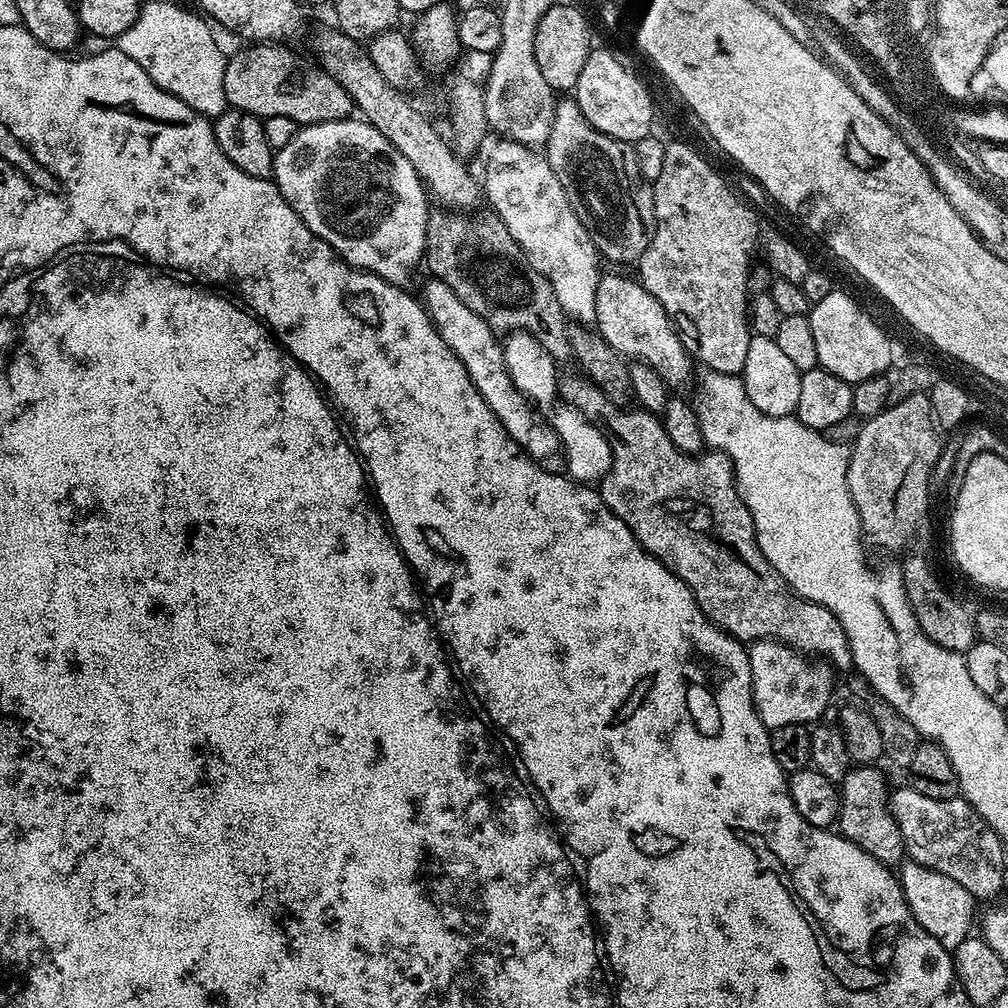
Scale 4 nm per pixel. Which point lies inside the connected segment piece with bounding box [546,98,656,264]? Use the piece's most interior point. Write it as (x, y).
(604, 181)

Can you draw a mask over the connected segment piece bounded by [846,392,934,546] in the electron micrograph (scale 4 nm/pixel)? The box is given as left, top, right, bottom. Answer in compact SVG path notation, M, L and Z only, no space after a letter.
M915 392L902 398L902 402L888 404L877 416L867 417L861 424L864 425L861 426L856 441L851 441L850 444L846 482L850 498L858 510L861 533L866 537L867 543L888 546L891 545L891 536L894 534L894 502L898 490L901 489L902 478L905 477L909 465L912 465L913 455L922 445L922 437L934 428L932 407L924 392Z

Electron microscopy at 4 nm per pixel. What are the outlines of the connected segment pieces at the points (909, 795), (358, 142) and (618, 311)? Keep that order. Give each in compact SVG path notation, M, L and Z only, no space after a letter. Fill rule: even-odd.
M904 786L891 793L890 807L902 834L905 853L913 863L953 879L974 900L991 901L1001 895L1005 847L967 800L926 798L926 794Z
M325 118L321 124L305 124L299 130L296 130L300 132L294 133L281 146L280 152L278 148L275 153L272 162L271 179L274 181L276 189L282 194L282 198L286 198L288 205L298 214L298 218L302 218L302 222L306 222L306 226L314 235L329 244L336 251L337 256L342 257L346 263L360 269L362 272L373 272L378 278L382 278L399 288L407 289L409 287L408 283L412 280L412 275L416 272L416 267L419 264L421 267L422 261L425 259L425 249L428 246L430 231L428 202L430 203L430 196L425 189L424 181L415 172L414 166L402 156L399 150L374 125L369 124L364 118L357 118L358 120L336 119Z
M601 275L598 294L594 298L595 331L621 356L632 362L652 367L669 389L680 388L692 376L693 357L668 311L646 290L639 279L628 276ZM689 356L689 357L688 357Z

